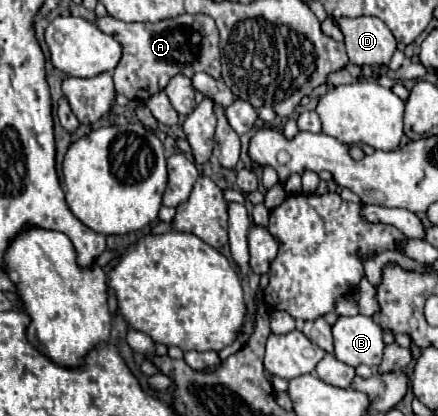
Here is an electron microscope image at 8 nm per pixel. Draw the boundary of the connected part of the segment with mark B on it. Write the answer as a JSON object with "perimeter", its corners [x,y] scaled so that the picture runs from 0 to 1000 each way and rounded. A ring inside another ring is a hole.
{"perimeter":[[[779,760],[769,779],[760,784],[760,817],[765,817],[765,846],[760,856],[779,870],[815,885],[820,875],[861,885],[870,875],[874,856],[874,793],[870,784],[833,760]]]}

